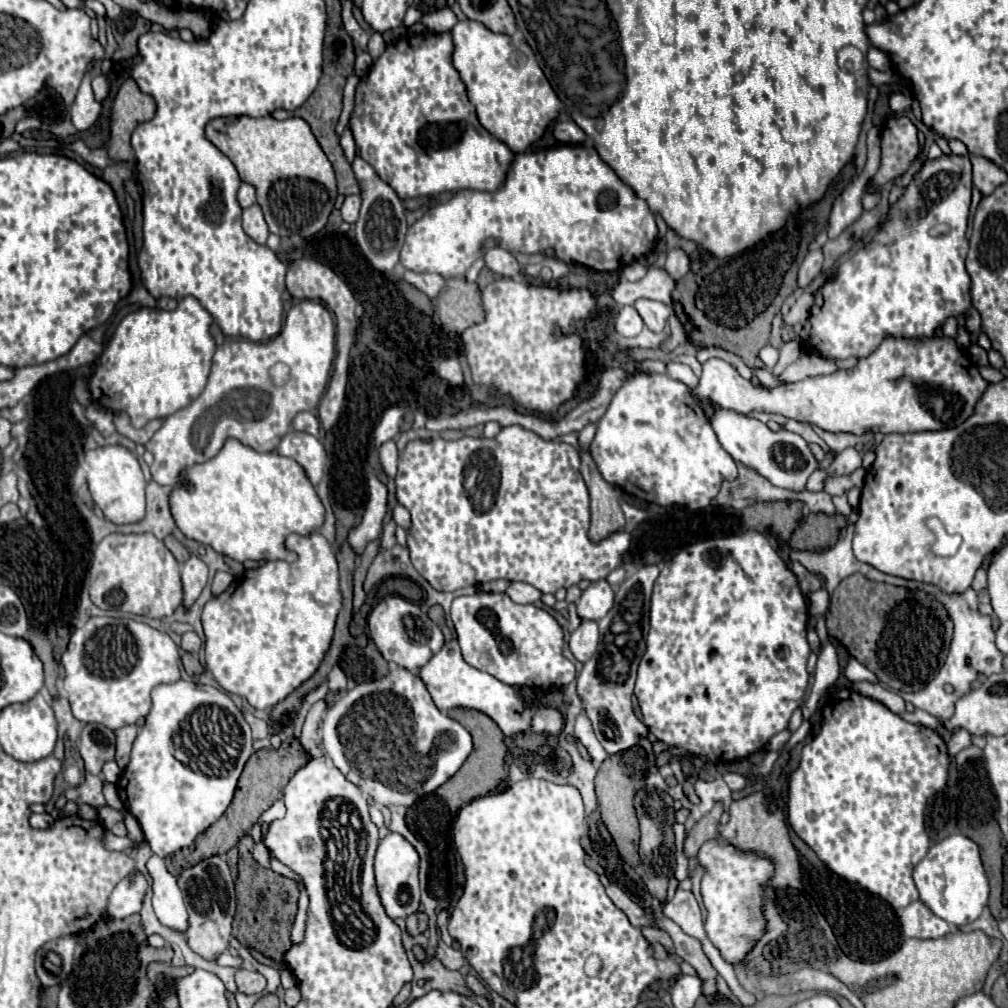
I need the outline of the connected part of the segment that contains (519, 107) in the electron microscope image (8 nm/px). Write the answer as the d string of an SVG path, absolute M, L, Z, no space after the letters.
M462 20L452 28L454 66L468 88L480 124L516 154L540 140L564 104L550 86L532 50L516 48L508 34L496 34L482 22Z

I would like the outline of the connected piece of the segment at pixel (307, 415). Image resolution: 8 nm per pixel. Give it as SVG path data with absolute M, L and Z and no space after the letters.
M300 412L300 414L294 418L292 428L294 428L294 430L308 432L308 434L312 434L312 436L318 436L320 422L318 422L318 418L316 418L312 412Z

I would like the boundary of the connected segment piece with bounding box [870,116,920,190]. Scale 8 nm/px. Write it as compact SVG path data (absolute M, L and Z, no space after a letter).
M906 116L888 120L882 130L882 164L876 176L870 180L870 190L874 190L874 186L880 188L906 172L918 150L920 146L916 126Z

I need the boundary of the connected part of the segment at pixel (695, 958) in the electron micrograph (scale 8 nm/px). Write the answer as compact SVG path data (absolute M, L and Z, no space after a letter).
M662 914L662 930L668 932L670 938L674 940L674 952L676 952L682 960L686 960L688 964L692 964L692 966L698 970L698 976L706 982L706 984L704 984L704 994L706 994L710 1000L714 1000L716 994L718 994L716 984L714 984L714 978L716 978L718 974L716 974L716 970L712 968L712 964L708 962L706 954L702 952L700 942L698 942L696 938L688 936L688 934L684 934L682 928L680 928L678 924L674 924L670 918L666 918L664 914Z

